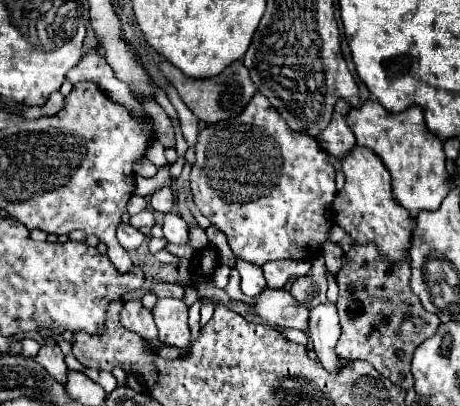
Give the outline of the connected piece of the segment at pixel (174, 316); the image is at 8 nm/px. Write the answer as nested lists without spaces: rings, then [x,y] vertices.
[[[159,298],[151,310],[155,326],[157,326],[157,340],[165,346],[185,348],[191,342],[191,332],[187,326],[187,306],[183,300],[177,298]]]

